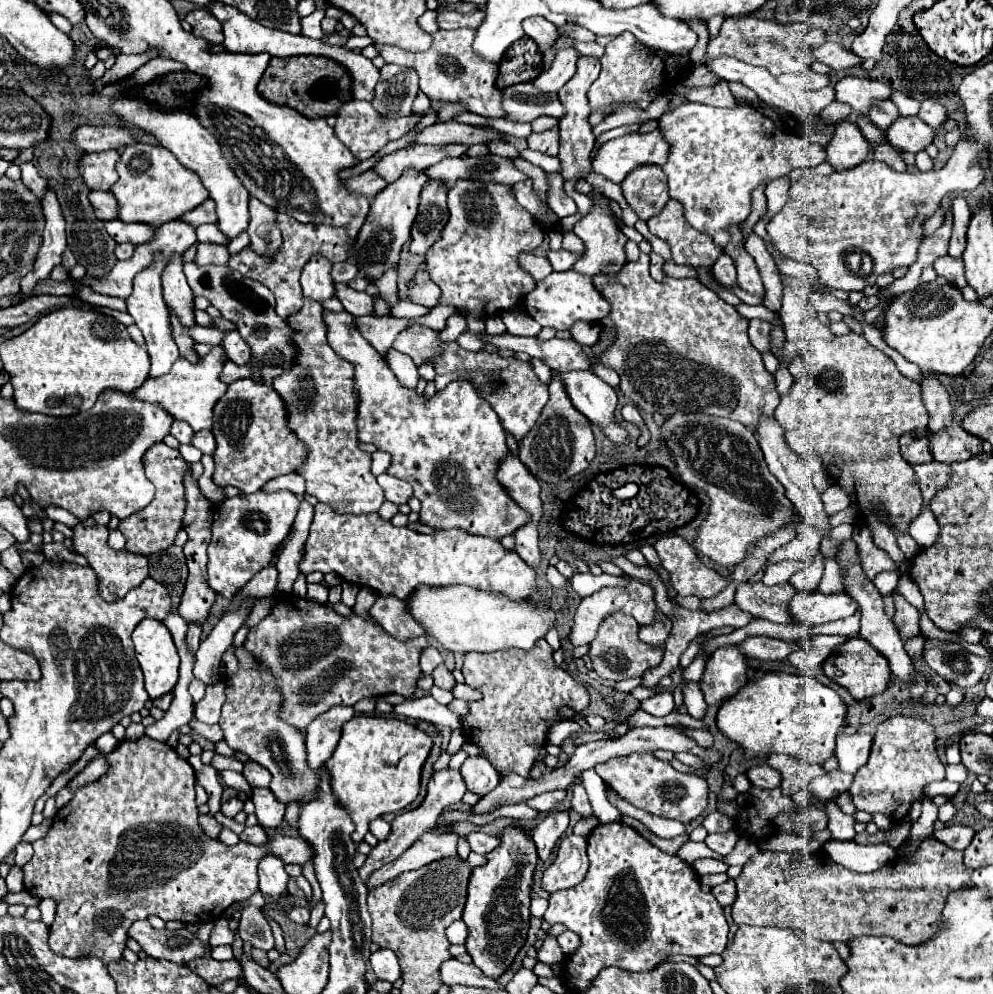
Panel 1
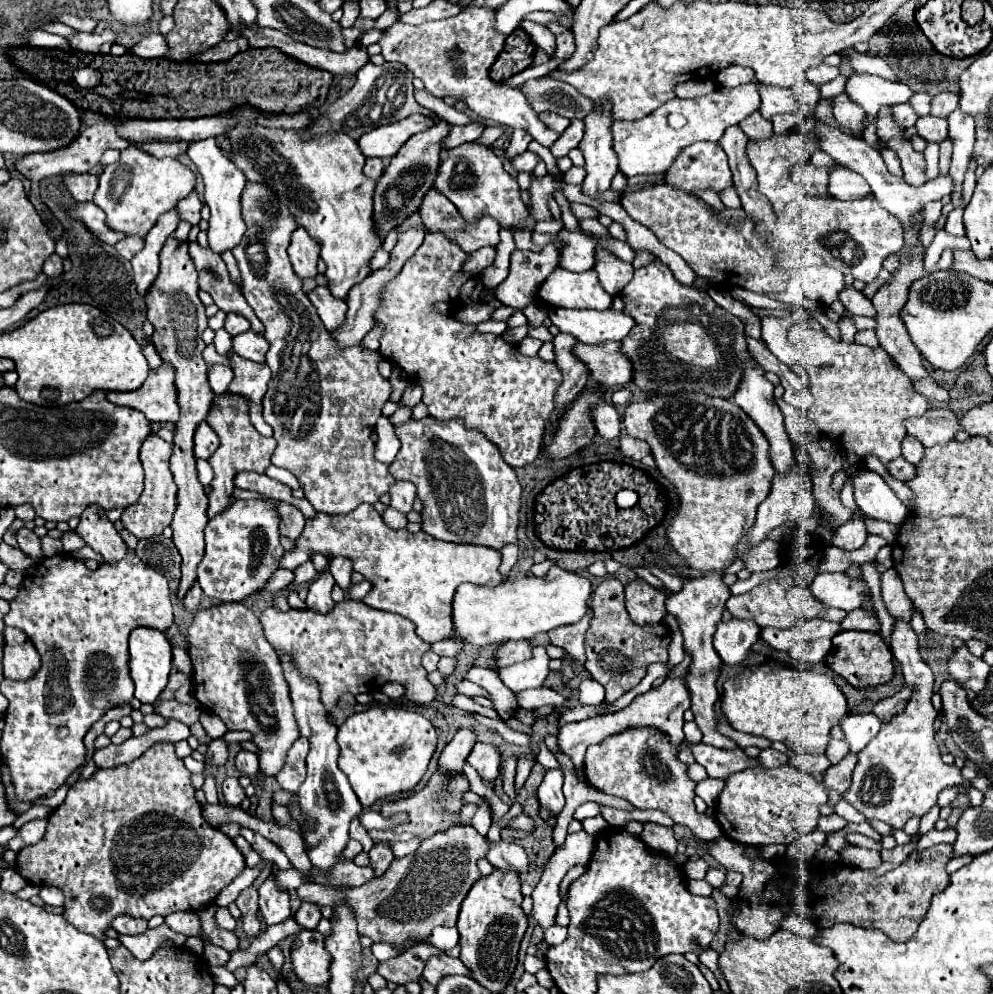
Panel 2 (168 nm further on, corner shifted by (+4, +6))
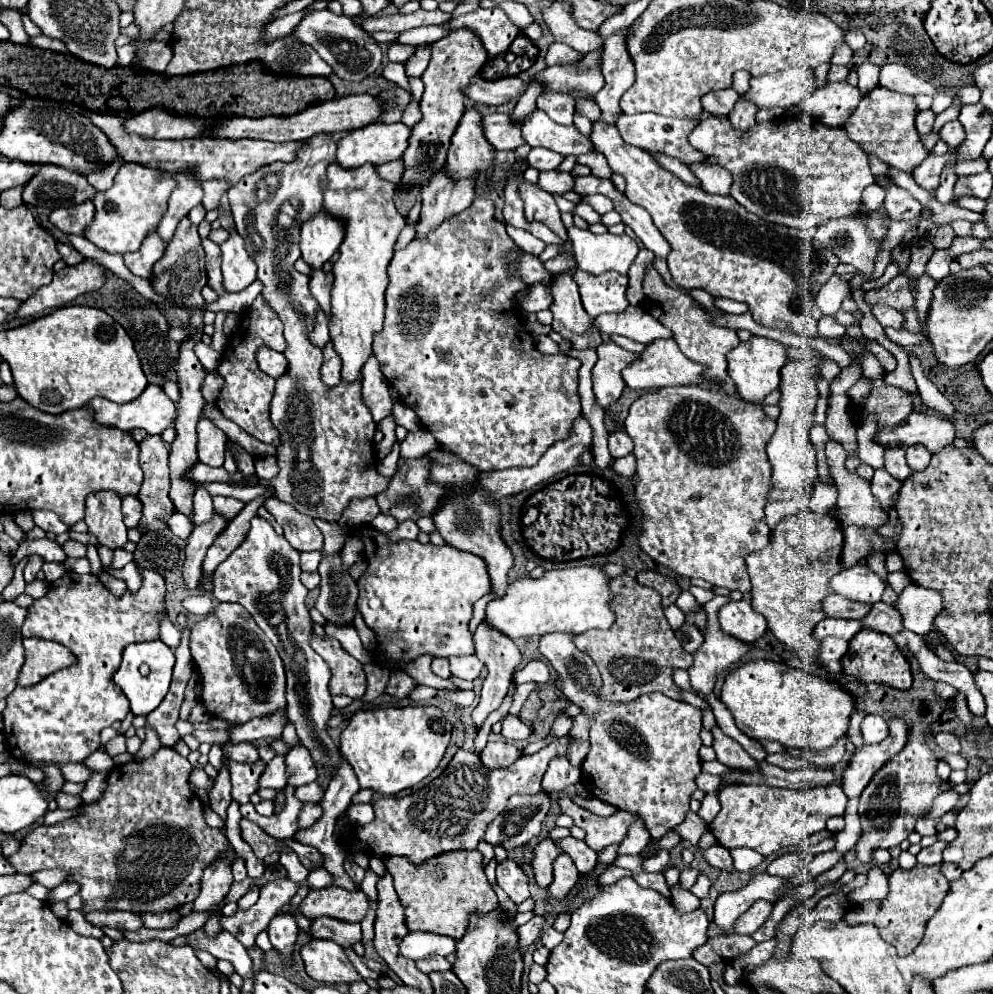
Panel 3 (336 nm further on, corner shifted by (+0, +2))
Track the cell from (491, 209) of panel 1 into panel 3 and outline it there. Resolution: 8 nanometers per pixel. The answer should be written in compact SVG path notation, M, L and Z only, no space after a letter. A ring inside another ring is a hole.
M468 105L450 139L446 169L454 179L474 173L482 175L486 169L494 169L492 157L492 145L486 141L482 129L482 113Z

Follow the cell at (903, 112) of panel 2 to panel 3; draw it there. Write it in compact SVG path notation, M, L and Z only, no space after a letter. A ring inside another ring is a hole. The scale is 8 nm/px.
M920 111L918 117L916 117L916 129L918 129L918 133L920 135L930 133L932 127L934 127L934 121L936 121L934 111Z

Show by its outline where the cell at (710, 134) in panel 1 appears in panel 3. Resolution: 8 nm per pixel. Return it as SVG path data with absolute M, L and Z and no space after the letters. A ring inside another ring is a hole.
M872 183L866 191L864 191L864 197L862 197L862 205L872 213L876 211L880 205L884 203L884 189L876 183Z

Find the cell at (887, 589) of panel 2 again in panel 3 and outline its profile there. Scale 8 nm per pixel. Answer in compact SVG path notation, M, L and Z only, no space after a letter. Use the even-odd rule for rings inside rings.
M912 583L904 589L894 607L902 613L904 629L916 635L926 635L934 625L934 617L942 609L942 597L934 589Z

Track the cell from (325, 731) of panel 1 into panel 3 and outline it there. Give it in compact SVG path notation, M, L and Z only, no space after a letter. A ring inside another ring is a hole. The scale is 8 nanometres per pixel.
M302 747L290 749L290 753L286 755L286 767L290 771L288 783L294 787L312 783L318 777L318 767L314 765L312 759L308 759L308 749L302 749Z

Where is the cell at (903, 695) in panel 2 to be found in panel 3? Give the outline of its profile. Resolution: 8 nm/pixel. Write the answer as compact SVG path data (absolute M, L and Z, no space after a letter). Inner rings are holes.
M894 717L888 721L888 725L890 725L890 735L882 743L864 745L850 759L850 763L844 771L844 781L842 781L842 789L850 799L860 797L864 787L876 775L876 771L880 771L886 763L892 761L892 757L896 753L900 753L900 749L904 749L906 741L908 741L906 723L898 717Z

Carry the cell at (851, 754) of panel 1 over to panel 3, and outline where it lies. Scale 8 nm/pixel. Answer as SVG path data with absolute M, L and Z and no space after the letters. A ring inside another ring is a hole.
M866 715L862 721L862 739L868 745L880 743L888 737L888 723L880 715Z

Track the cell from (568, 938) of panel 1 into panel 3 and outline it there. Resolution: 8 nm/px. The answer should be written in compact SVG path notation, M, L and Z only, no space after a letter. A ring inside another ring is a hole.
M546 929L546 931L542 931L542 935L540 935L540 941L542 941L542 945L544 945L546 949L554 949L562 939L564 939L564 935L558 933L556 929Z

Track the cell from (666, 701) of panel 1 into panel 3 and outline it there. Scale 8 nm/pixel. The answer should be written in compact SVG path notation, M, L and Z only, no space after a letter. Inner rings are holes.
M684 621L684 623L680 625L680 629L674 631L674 635L676 635L676 639L682 643L682 647L684 647L688 653L694 653L694 651L704 643L702 631L700 631L696 625L688 623L688 621Z

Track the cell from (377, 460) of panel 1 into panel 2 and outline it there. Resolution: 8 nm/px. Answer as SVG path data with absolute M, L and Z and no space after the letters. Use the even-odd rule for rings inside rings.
M382 417L382 419L376 423L374 431L378 433L376 459L380 459L382 463L390 465L390 463L396 459L398 451L400 451L400 441L398 441L398 437L394 435L394 429L392 429L392 423L388 421L388 417Z

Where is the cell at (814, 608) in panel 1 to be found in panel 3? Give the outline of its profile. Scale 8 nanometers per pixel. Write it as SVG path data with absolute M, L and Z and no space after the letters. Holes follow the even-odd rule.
M854 565L850 569L844 569L830 581L834 593L844 595L852 601L866 601L866 603L878 603L886 581L880 579L868 565Z

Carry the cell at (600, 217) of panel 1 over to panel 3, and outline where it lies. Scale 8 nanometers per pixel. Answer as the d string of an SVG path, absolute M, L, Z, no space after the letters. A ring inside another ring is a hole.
M620 29L608 39L604 39L604 49L602 49L602 77L604 77L604 87L596 93L596 103L602 109L600 121L616 121L620 113L620 97L628 87L634 83L634 63L628 55L626 47L626 37L628 29Z

